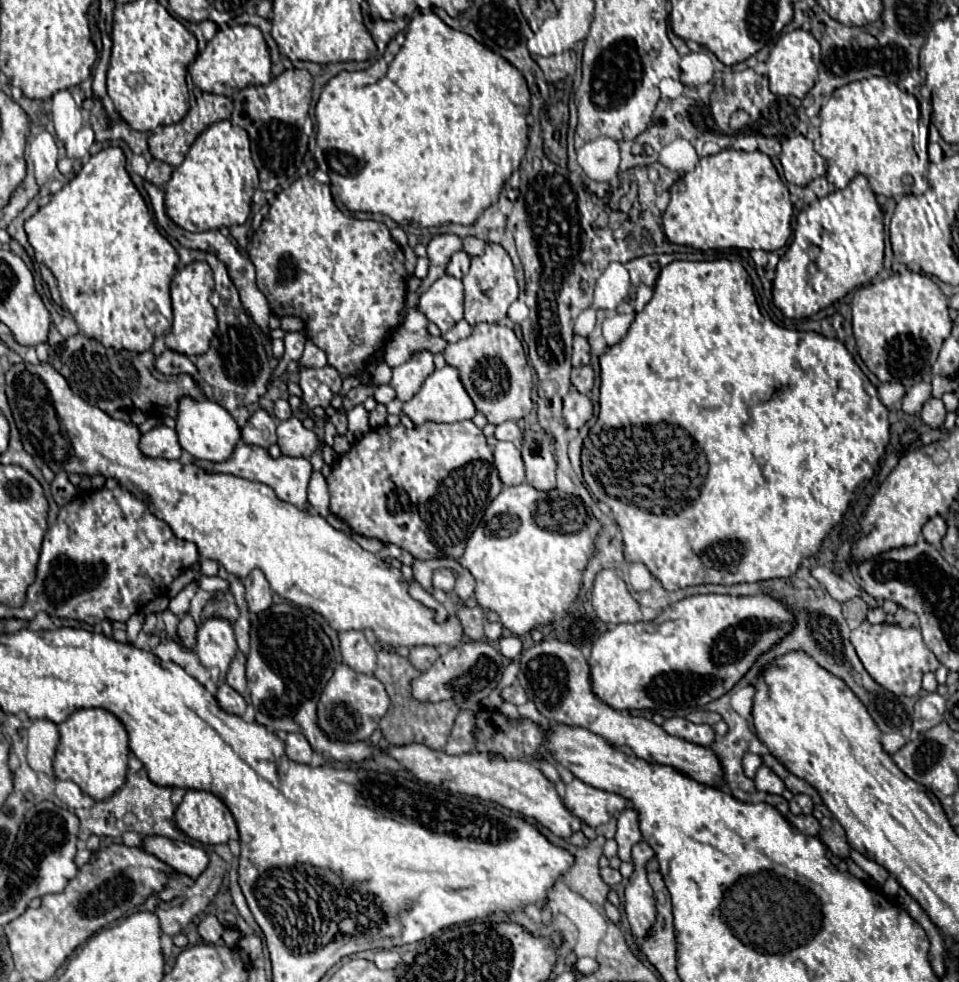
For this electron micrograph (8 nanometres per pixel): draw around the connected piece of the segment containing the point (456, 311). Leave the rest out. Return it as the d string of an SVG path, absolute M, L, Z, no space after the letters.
M445 273L419 297L417 307L431 323L441 329L441 333L447 333L463 317L461 281Z

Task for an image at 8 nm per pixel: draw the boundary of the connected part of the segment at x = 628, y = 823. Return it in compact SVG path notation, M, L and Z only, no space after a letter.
M627 807L621 811L617 819L617 833L615 841L619 845L619 859L621 861L631 861L631 849L643 839L641 829L639 829L639 815L633 807Z

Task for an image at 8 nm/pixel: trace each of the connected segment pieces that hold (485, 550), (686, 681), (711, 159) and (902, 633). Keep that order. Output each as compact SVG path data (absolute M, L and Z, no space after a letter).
M521 483L521 485L515 485L515 487L503 487L501 493L493 499L493 503L487 507L485 515L483 515L483 527L477 527L475 533L471 535L471 539L467 541L467 547L465 547L465 553L463 557L459 559L459 563L471 571L471 575L475 577L477 585L475 585L475 599L479 601L479 605L483 609L489 609L489 611L495 611L499 617L501 617L501 623L503 627L513 633L513 635L525 635L529 633L531 629L535 627L541 627L541 625L547 625L551 623L557 615L563 615L571 603L577 599L579 595L579 589L581 589L581 581L583 581L583 573L591 561L591 557L595 555L595 543L597 543L597 537L601 535L601 523L595 519L593 513L587 511L587 507L583 503L579 503L573 495L569 493L563 493L559 489L551 489L551 491L537 491L533 489L529 483Z
M693 595L669 605L661 617L649 623L619 623L605 631L591 647L589 669L593 693L611 709L655 709L655 711L693 711L725 695L775 641L789 633L793 625L785 605L769 595L731 597L731 595Z
M723 149L715 155L701 157L693 173L685 173L669 189L671 201L663 213L663 231L671 243L689 245L695 249L781 249L789 235L792 235L791 220L793 205L789 199L789 189L781 181L771 159L761 151L735 151Z
M863 621L857 629L851 631L851 643L865 667L865 671L885 689L895 695L913 697L921 691L921 677L927 671L937 671L939 661L933 657L933 651L923 643L919 629L901 629L899 625L871 625Z

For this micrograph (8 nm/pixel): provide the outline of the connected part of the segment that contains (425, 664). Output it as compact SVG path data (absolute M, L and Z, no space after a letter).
M413 647L409 651L409 661L413 663L415 669L419 669L421 673L425 673L425 669L429 669L429 665L433 665L433 661L437 661L439 651L435 647Z

